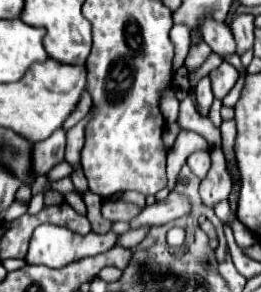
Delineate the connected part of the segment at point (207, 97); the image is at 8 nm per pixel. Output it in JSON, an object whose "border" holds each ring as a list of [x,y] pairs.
{"border":[[[205,76],[205,78],[201,78],[197,82],[197,102],[199,102],[201,116],[207,116],[209,106],[213,102],[213,92],[211,92],[211,80],[209,80],[209,76]]]}

